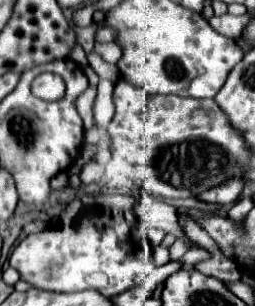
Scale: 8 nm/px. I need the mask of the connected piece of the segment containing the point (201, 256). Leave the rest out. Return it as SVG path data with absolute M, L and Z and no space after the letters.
M193 247L193 249L189 249L185 255L183 255L183 259L181 259L181 263L189 263L189 265L197 265L199 261L205 261L209 255L203 251L203 249L199 249L199 247Z

